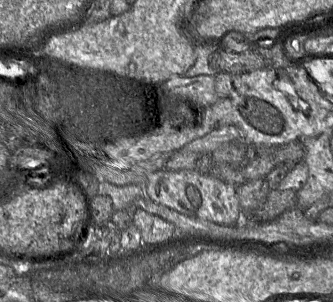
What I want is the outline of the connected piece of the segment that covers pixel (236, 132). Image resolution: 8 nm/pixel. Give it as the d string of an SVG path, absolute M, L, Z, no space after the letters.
M225 125L203 137L194 139L175 151L166 162L165 170L198 171L201 174L212 175L235 186L240 186L250 180L266 178L272 190L277 189L278 183L286 176L291 166L294 165L275 166L272 147L258 146L246 142L239 128L235 125Z

